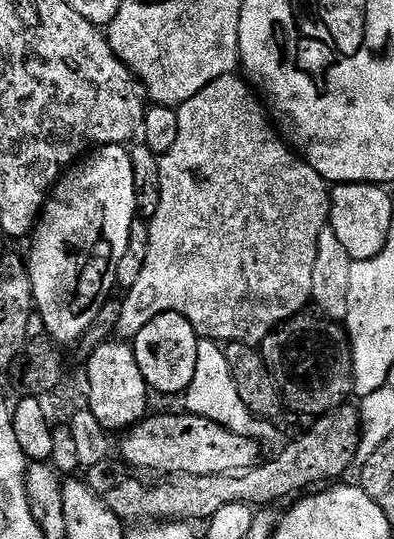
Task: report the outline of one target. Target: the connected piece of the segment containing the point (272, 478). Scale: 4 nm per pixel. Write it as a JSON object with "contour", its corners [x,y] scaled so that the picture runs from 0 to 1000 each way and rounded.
{"contour":[[[883,748],[840,759],[815,774],[797,776],[789,788],[751,818],[739,818],[701,848],[670,853],[640,870],[614,870],[599,878],[563,878],[561,881],[396,881],[371,874],[345,874],[330,863],[302,852],[274,852],[246,859],[216,872],[216,891],[236,918],[256,926],[315,970],[431,970],[462,967],[497,970],[495,967],[533,968],[561,941],[584,937],[635,937],[640,941],[688,941],[698,929],[718,929],[726,922],[746,924],[772,911],[797,909],[802,904],[827,902],[863,891],[868,878],[891,870],[891,861],[904,861],[911,818],[921,807],[921,781],[914,761],[898,750]]]}

